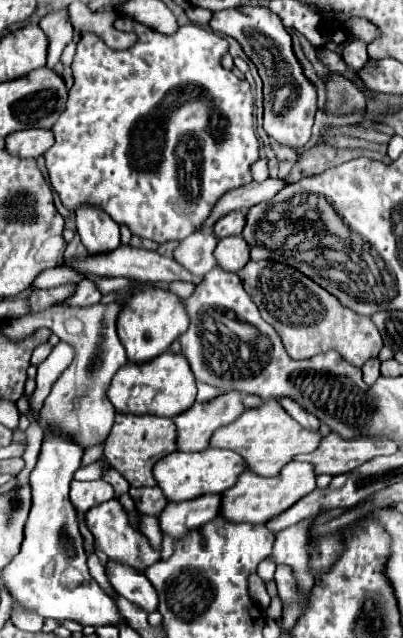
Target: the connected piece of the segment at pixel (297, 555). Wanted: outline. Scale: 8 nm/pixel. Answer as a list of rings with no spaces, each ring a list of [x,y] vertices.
[[[303,520],[291,528],[285,528],[281,532],[275,534],[275,544],[273,544],[273,552],[269,558],[275,560],[275,564],[289,564],[299,580],[299,588],[309,588],[313,584],[311,574],[307,570],[309,558],[305,552],[305,542],[309,538],[309,530],[307,530],[309,520]]]

